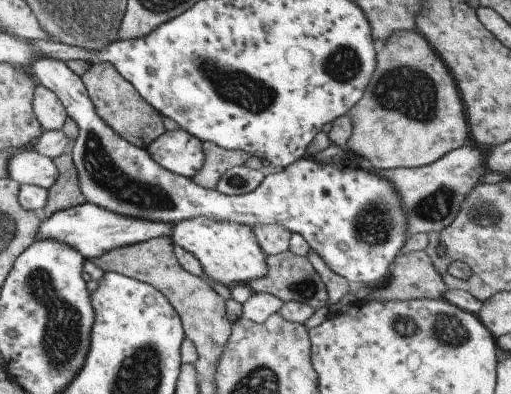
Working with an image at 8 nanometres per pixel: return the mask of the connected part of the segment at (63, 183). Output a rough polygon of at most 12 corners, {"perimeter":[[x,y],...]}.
{"perimeter":[[70,150],[54,160],[58,182],[44,207],[47,220],[88,203]]}

